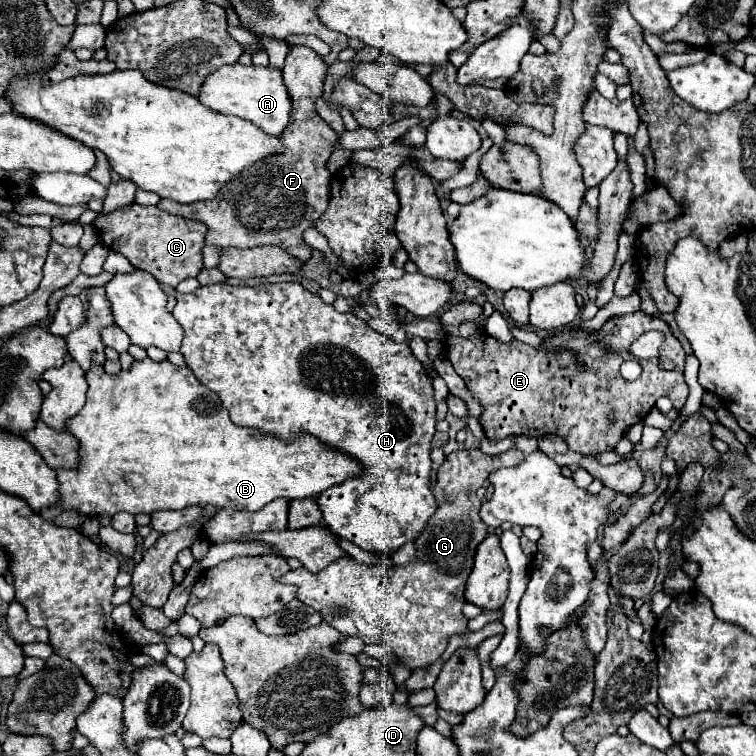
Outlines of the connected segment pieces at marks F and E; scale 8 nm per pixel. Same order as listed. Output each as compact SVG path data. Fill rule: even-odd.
M292 46L288 56L286 56L286 66L284 66L284 86L288 88L290 100L292 100L292 110L290 110L290 124L288 128L280 134L280 142L284 144L282 154L268 156L250 168L242 170L238 176L234 176L212 200L202 200L196 204L176 204L174 200L160 200L158 208L166 210L170 214L178 214L182 218L194 218L200 220L208 226L208 236L206 244L218 246L218 248L254 248L262 244L276 244L284 248L288 254L294 258L300 258L306 262L312 256L312 248L304 242L302 234L304 230L312 228L316 220L324 214L328 208L330 200L330 172L326 170L326 160L332 154L334 142L336 142L336 132L318 116L316 112L316 100L322 96L324 88L324 76L326 76L328 66L322 62L322 58L306 46Z
M462 302L450 306L442 314L442 326L446 328L446 356L454 370L466 380L476 400L484 406L480 424L490 442L504 440L508 436L532 436L540 438L544 434L558 434L564 438L570 450L584 456L594 456L598 452L614 450L622 440L626 428L644 420L644 416L654 408L660 396L668 396L676 410L686 404L688 386L684 382L684 358L686 352L680 342L672 336L670 328L658 316L642 316L642 312L624 314L610 318L598 332L578 332L564 330L552 334L544 340L542 350L536 350L518 340L504 344L496 338L478 332L470 338L458 336L458 326L468 320L476 320L482 308L474 302ZM660 330L664 342L660 346L660 356L668 356L676 362L672 372L658 368L658 358L638 360L642 364L642 374L638 380L628 382L620 376L620 366L624 360L636 360L628 348L644 332ZM604 348L614 348L612 356ZM578 360L586 362L586 368L578 368ZM608 414L614 414L610 424Z

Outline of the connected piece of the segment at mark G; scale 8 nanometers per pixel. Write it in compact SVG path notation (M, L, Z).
M476 448L446 456L432 486L438 510L414 540L416 560L396 566L360 564L344 556L318 574L298 568L280 580L294 584L298 588L296 598L320 612L322 620L344 636L358 636L364 644L386 646L410 670L430 666L442 656L452 632L468 632L466 618L462 616L464 600L452 592L464 592L476 548L488 536L488 528L478 516L480 498L476 490L488 480L488 474L500 466L498 456L486 456Z

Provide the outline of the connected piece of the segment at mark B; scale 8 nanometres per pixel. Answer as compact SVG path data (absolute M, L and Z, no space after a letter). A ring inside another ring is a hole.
M150 358L144 360L134 360L130 370L120 370L118 374L110 376L104 372L104 368L100 364L90 364L88 372L86 372L86 380L88 380L88 394L86 394L86 404L84 408L78 412L78 416L72 416L66 424L66 432L72 434L78 442L80 442L80 450L78 450L78 460L80 464L74 470L56 470L56 478L60 482L60 500L52 506L52 508L44 508L40 512L40 516L44 520L52 520L56 516L60 516L60 512L66 510L76 510L82 516L88 518L100 518L100 516L114 516L118 512L130 512L130 514L152 514L156 510L182 510L188 506L206 506L212 504L218 510L222 508L234 508L234 510L260 510L262 506L266 506L268 502L276 500L276 498L286 498L286 500L296 500L296 498L316 498L320 492L324 492L326 488L344 482L350 476L360 474L360 466L354 460L348 460L348 456L342 456L340 452L334 452L332 448L324 448L322 444L318 444L318 440L314 436L296 436L296 440L284 444L282 440L276 440L272 436L264 436L260 432L256 432L254 428L240 428L236 426L230 416L228 410L224 410L224 406L220 404L220 398L210 392L210 388L206 388L188 368L180 368L174 366L170 360L164 362L154 362Z

